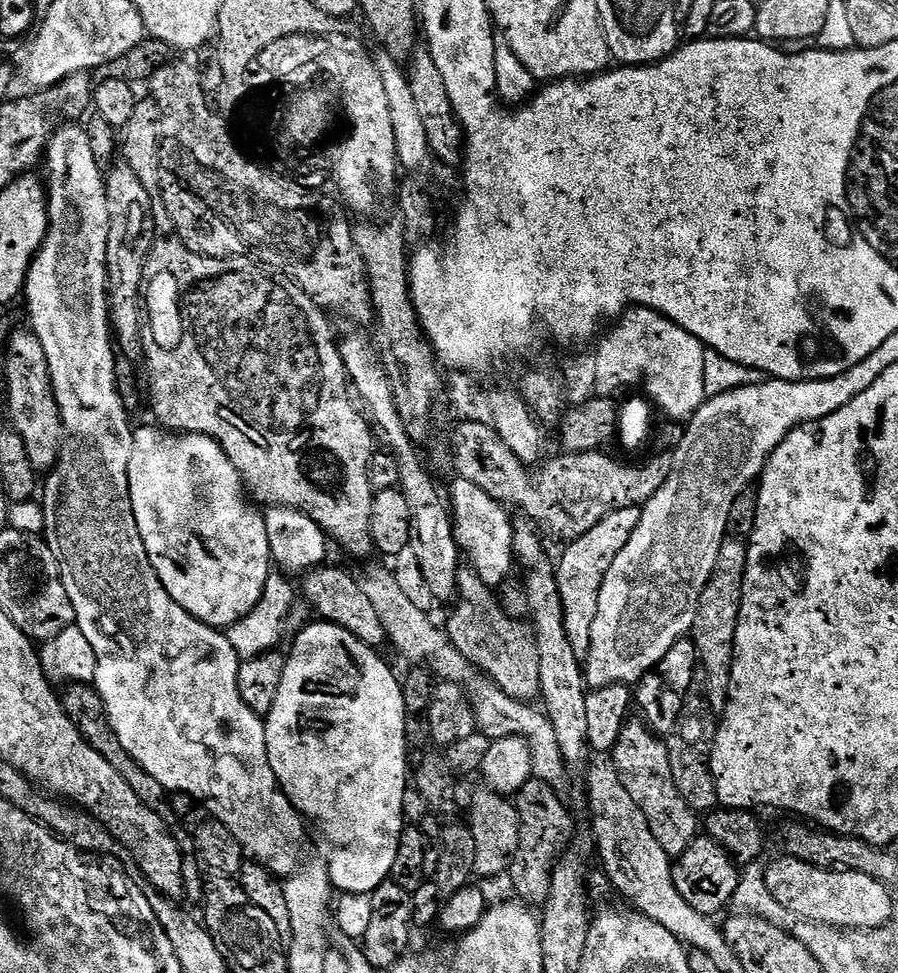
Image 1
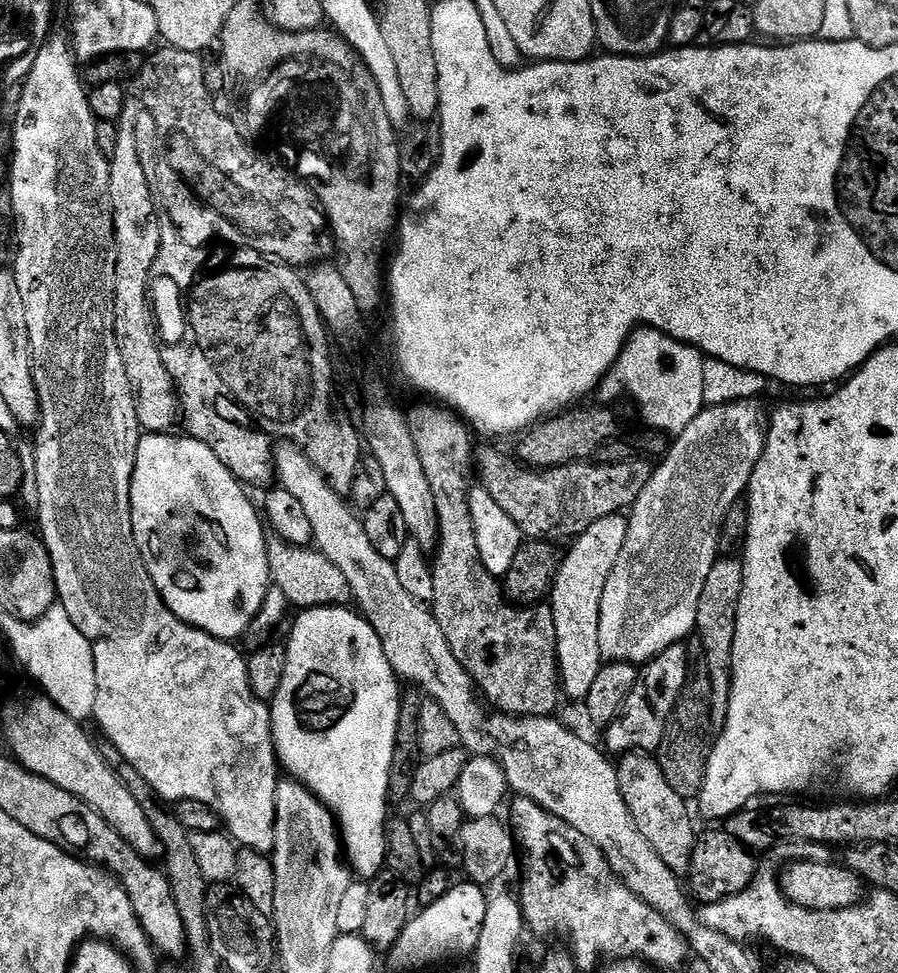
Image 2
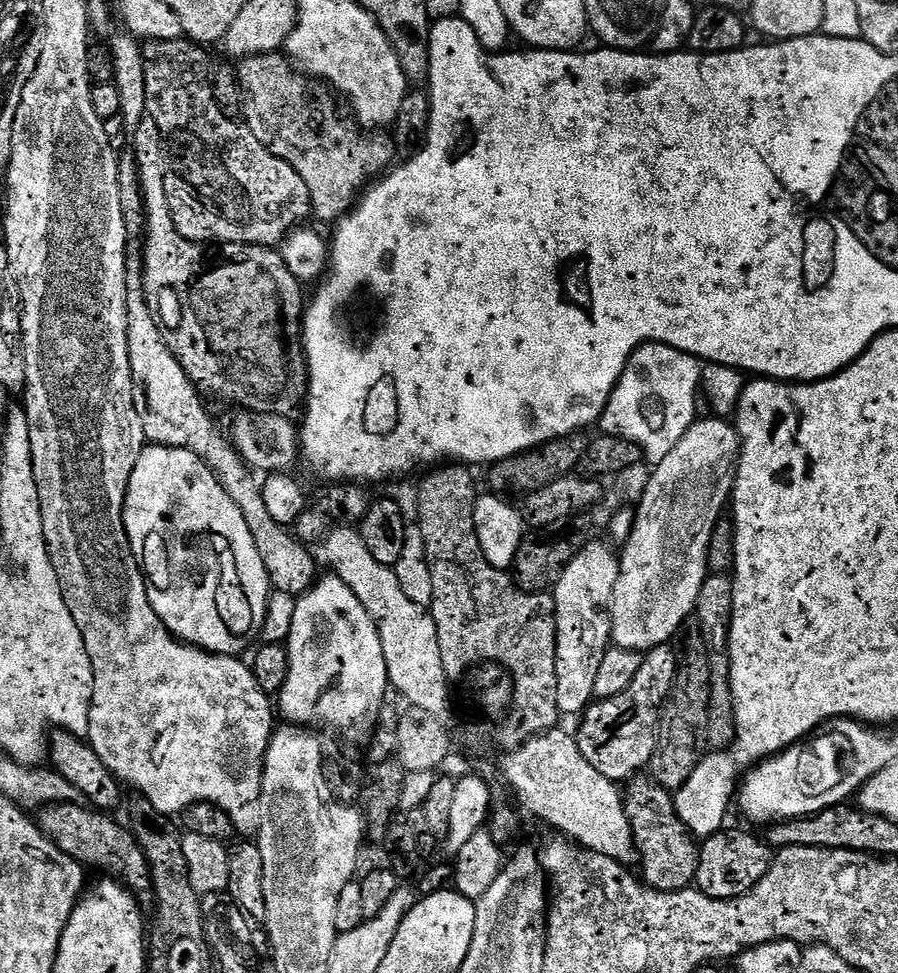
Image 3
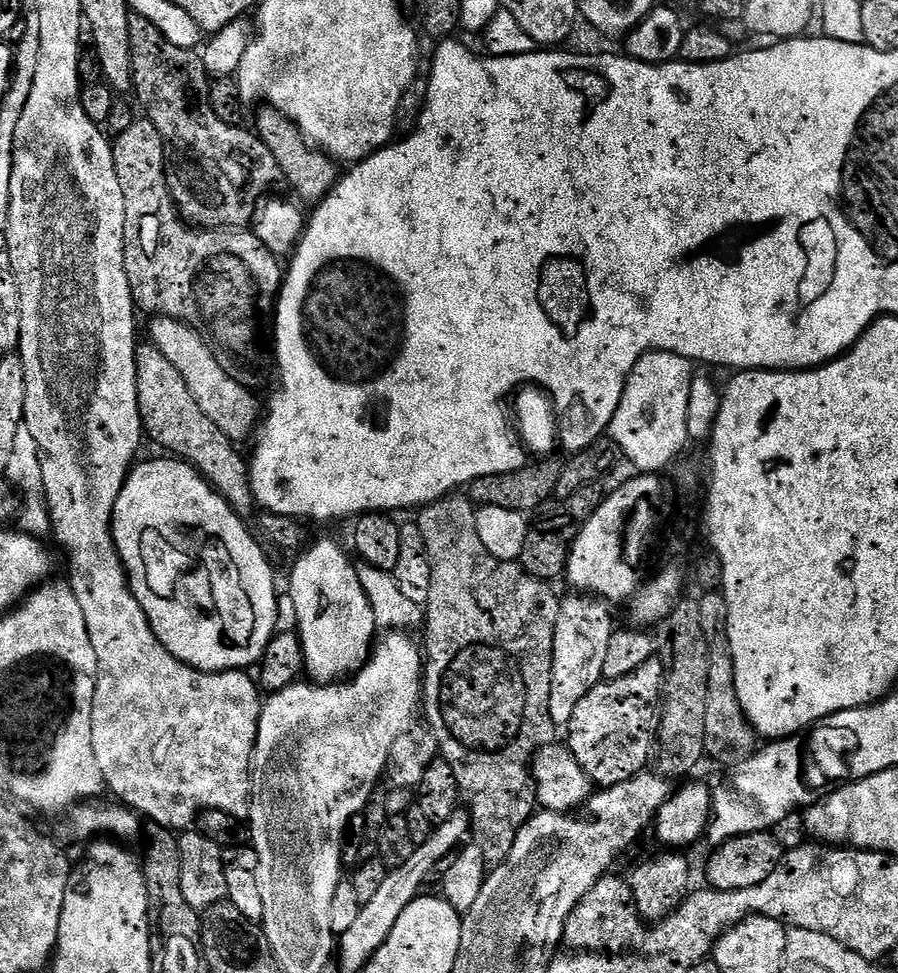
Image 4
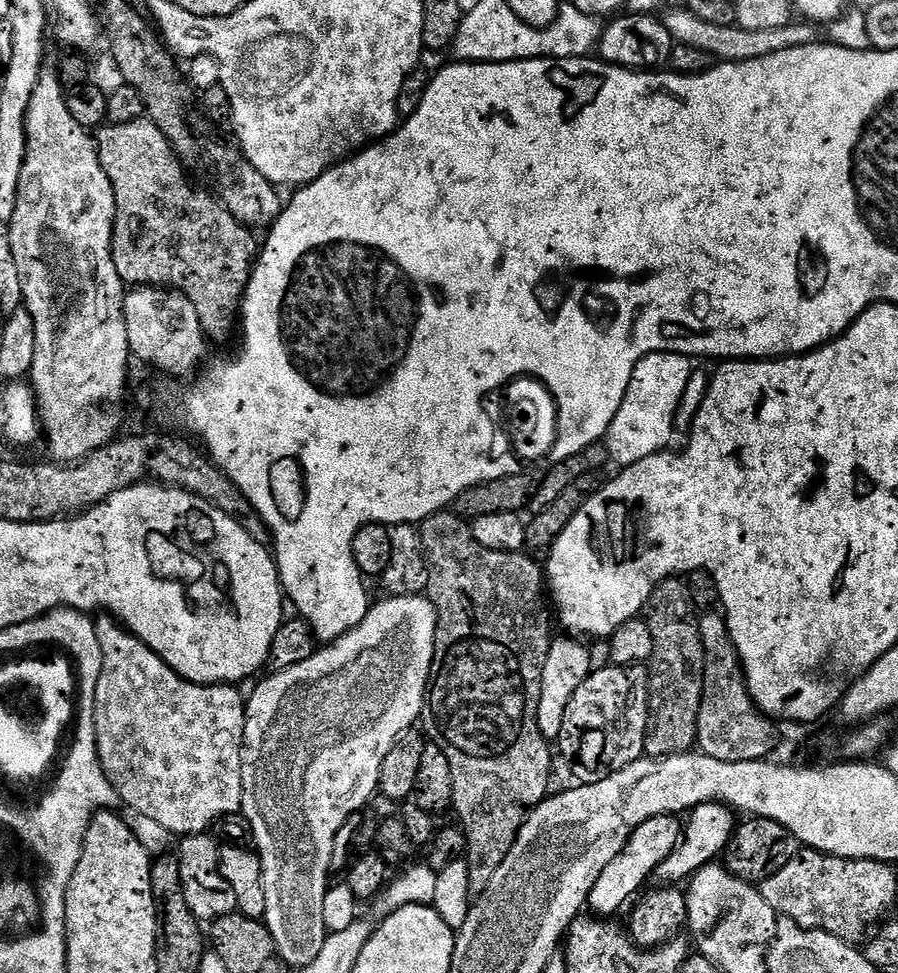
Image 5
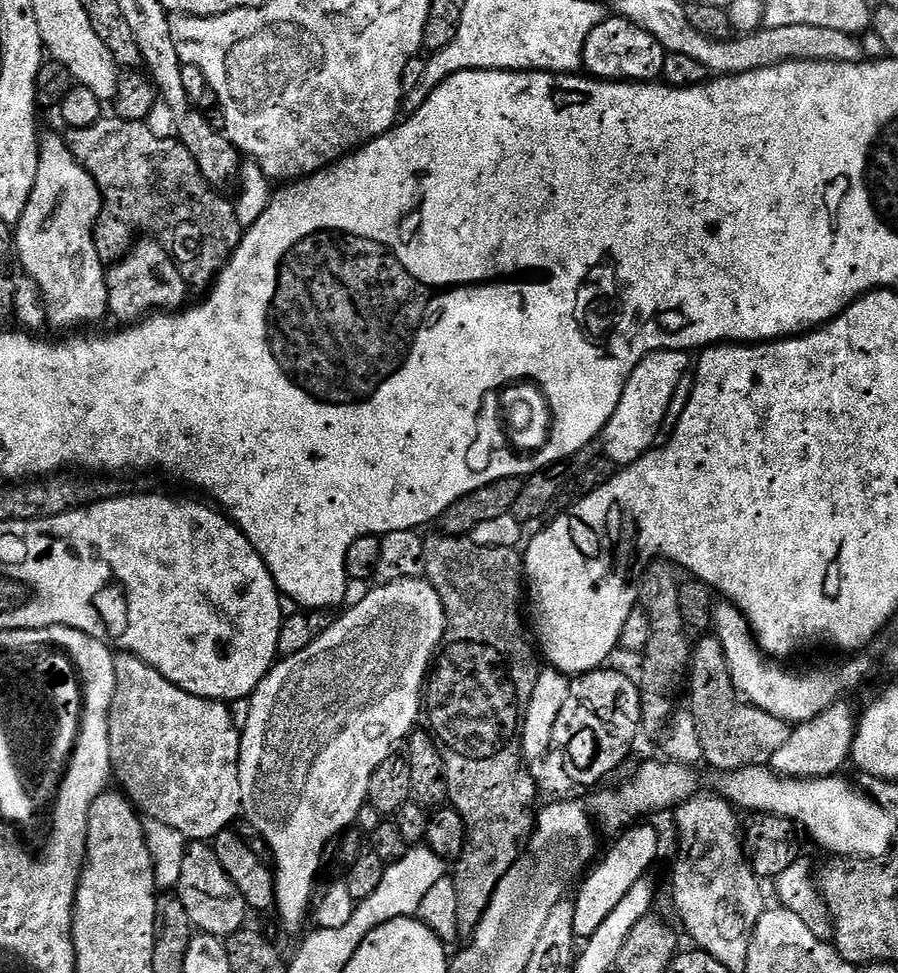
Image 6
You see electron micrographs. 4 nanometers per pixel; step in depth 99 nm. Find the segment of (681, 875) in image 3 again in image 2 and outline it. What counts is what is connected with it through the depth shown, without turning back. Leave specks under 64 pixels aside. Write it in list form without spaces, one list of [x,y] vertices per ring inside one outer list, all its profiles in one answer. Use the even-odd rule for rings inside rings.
[[[629,752],[621,755],[616,769],[622,798],[632,812],[636,825],[642,830],[646,842],[654,846],[658,858],[677,874],[687,873],[692,861],[692,851],[696,845],[698,827],[692,821],[692,812],[688,809],[689,801],[679,796],[666,782],[659,759],[647,752]]]

